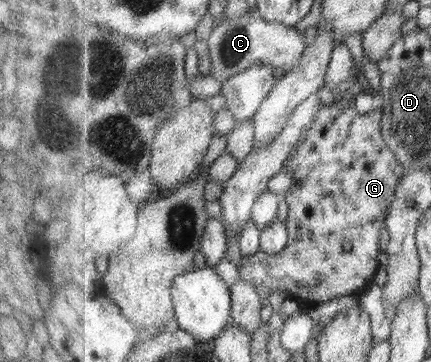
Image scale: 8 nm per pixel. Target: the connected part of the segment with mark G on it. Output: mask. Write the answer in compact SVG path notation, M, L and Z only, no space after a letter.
M325 101L325 104L323 104L316 113L315 121L312 123L310 130L305 134L303 139L298 141L295 149L292 149L291 155L288 155L288 158L284 161L283 169L288 169L288 171L292 173L293 179L295 179L295 181L293 181L293 187L291 187L289 193L285 195L285 200L289 207L286 220L289 230L289 243L283 251L276 254L259 252L250 256L244 256L241 266L239 266L239 277L244 279L247 283L254 285L254 288L258 291L263 301L267 303L267 297L269 297L273 291L282 291L285 297L288 296L294 299L301 298L307 299L307 301L314 301L317 305L338 297L360 294L360 292L364 291L373 282L377 269L379 269L380 264L384 261L384 254L381 251L381 247L379 247L379 237L381 237L383 228L386 227L387 213L389 213L389 207L395 199L397 186L401 184L401 179L403 179L406 174L406 169L400 164L400 160L397 159L395 151L392 151L392 148L388 146L388 140L385 139L382 127L382 110L371 110L369 113L363 114L355 105L352 105L352 107L348 105L347 107L341 108L338 105L335 106Z

